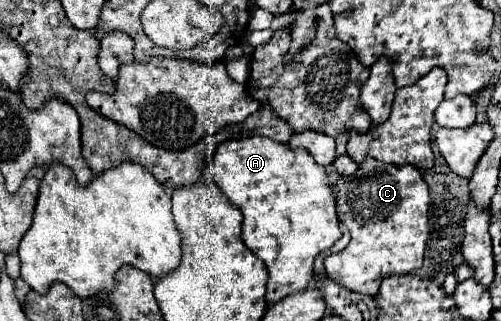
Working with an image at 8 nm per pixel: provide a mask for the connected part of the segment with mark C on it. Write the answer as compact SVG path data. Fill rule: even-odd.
M367 157L353 177L339 177L333 191L339 221L351 231L349 245L325 257L325 271L333 281L357 293L377 295L385 277L409 275L421 267L429 239L431 197L417 167L397 167Z

